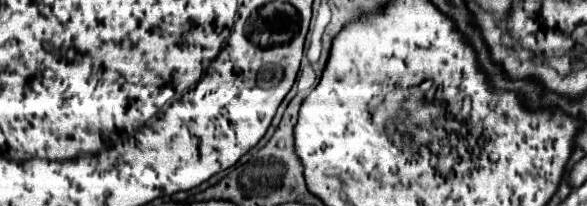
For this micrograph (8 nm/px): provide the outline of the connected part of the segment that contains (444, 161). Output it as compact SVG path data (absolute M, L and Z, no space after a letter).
M455 147L451 149L450 154L444 156L444 155L438 155L438 164L437 164L437 171L440 174L450 174L453 172L453 168L457 163L460 162L458 151Z

